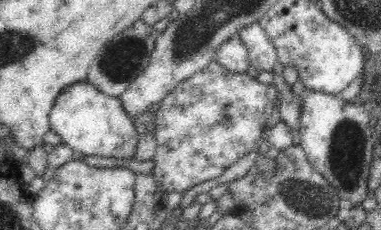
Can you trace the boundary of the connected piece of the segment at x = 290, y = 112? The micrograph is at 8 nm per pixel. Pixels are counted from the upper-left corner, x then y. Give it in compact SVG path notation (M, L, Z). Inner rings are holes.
M271 71L273 76L273 83L276 86L278 92L281 92L282 100L280 105L280 121L287 124L287 127L292 130L291 145L300 144L300 113L301 112L301 101L299 97L293 95L291 87L285 82L282 74L277 74Z

